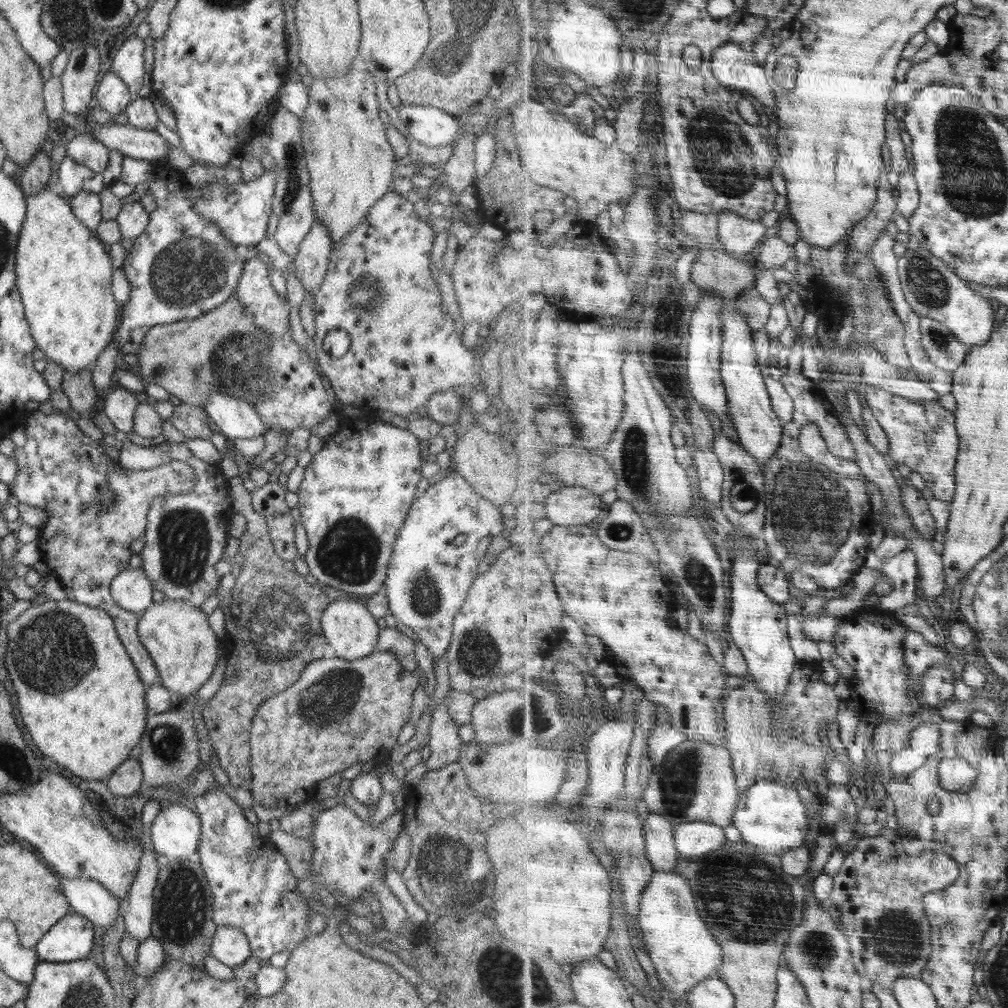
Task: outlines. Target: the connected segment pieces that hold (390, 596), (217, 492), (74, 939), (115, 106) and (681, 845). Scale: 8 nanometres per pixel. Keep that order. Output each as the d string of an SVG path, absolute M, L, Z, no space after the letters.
M454 470L424 493L417 495L412 502L404 525L394 541L383 588L391 614L400 625L410 626L418 635L422 644L432 654L434 666L448 650L454 617L466 602L470 586L479 575L478 562L490 557L496 546L514 533L504 520L499 507L476 494Z
M165 441L158 446L147 446L145 443L124 443L119 459L116 462L124 471L150 471L154 468L163 466L172 461L186 462L193 467L196 472L197 484L194 491L188 495L167 495L162 499L155 500L148 510L148 524L144 530L146 542L140 557L142 558L141 570L146 574L151 582L153 590L158 590L164 594L168 600L180 600L189 603L200 609L200 606L216 592L220 584L221 577L216 572L215 565L220 562L225 554L224 546L226 539L231 536L230 519L233 514L229 503L229 482L223 478L221 470L217 464L203 462L200 458L190 453L184 443L169 443Z
M71 912L54 924L36 944L39 961L73 962L87 959L93 946L93 923Z
M112 71L102 78L96 92L98 104L113 115L125 112L126 106L130 104L133 97L128 86Z
M694 821L676 825L676 846L681 856L694 858L722 850L727 830L713 822Z

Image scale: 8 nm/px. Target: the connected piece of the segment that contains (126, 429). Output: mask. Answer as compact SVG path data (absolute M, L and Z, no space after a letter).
M124 387L113 389L101 403L104 414L112 421L120 435L133 435L133 417L140 398Z

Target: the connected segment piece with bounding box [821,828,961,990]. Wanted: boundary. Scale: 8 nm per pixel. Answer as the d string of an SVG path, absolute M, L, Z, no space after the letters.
M887 828L882 836L862 838L856 845L848 848L842 870L834 877L834 888L830 896L821 903L823 910L832 914L839 930L850 939L859 974L865 981L882 984L890 990L902 978L921 978L928 970L935 953L935 943L925 898L931 892L950 888L961 875L960 863L944 851L926 851L920 856L908 854L901 835L900 830Z

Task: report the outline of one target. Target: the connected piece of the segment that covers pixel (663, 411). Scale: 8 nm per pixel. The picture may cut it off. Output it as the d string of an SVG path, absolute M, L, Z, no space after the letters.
M632 352L628 356L623 366L623 374L627 387L628 408L624 414L622 426L616 430L615 437L612 438L604 453L619 478L620 488L617 490L619 499L634 505L636 511L644 518L644 523L654 536L656 546L660 548L663 563L670 564L670 568L674 570L678 584L693 605L702 627L716 632L718 638L722 637L727 640L729 618L726 618L726 614L728 614L728 604L730 604L728 594L732 587L729 584L726 566L722 564L716 546L704 532L700 523L701 519L692 515L695 498L692 475L677 459L677 447L672 440L672 427L676 425L676 419L672 410L668 408L668 404L662 400L662 394L658 392L658 388L652 384L650 372L646 370L642 362L640 352Z

